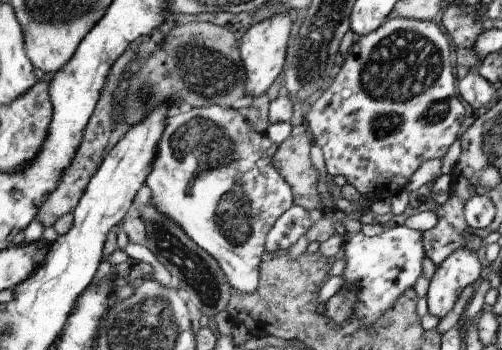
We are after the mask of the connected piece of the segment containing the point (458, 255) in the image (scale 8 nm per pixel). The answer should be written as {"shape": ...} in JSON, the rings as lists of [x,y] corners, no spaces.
{"shape":[[[470,248],[456,250],[437,268],[429,284],[427,304],[429,313],[439,321],[454,310],[462,292],[468,286],[478,285],[482,276],[482,262],[478,252]]]}

